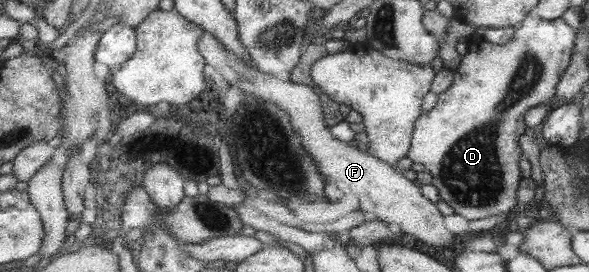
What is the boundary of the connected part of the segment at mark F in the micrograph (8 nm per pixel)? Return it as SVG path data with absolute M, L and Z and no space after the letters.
M205 32L199 46L206 63L214 67L229 85L236 86L245 93L254 94L263 101L272 102L289 115L295 132L313 157L326 183L336 184L343 194L356 194L360 210L365 215L369 214L388 222L398 227L399 231L410 234L412 238L431 247L450 248L454 235L443 226L443 216L437 211L435 204L423 198L420 188L387 161L373 156L369 151L361 152L359 148L335 138L331 127L325 122L322 100L312 86L293 83L291 80L279 80L271 74L259 72L242 61L238 54L225 48L213 34Z

